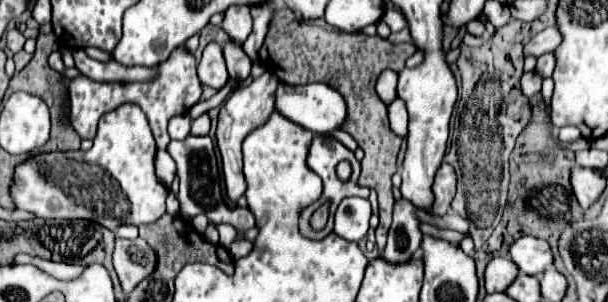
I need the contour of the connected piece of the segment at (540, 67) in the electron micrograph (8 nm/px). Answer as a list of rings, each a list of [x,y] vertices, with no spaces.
[[[555,51],[541,55],[539,61],[537,61],[537,67],[535,67],[535,69],[537,69],[537,73],[543,75],[543,77],[553,75],[553,69],[555,69]]]

